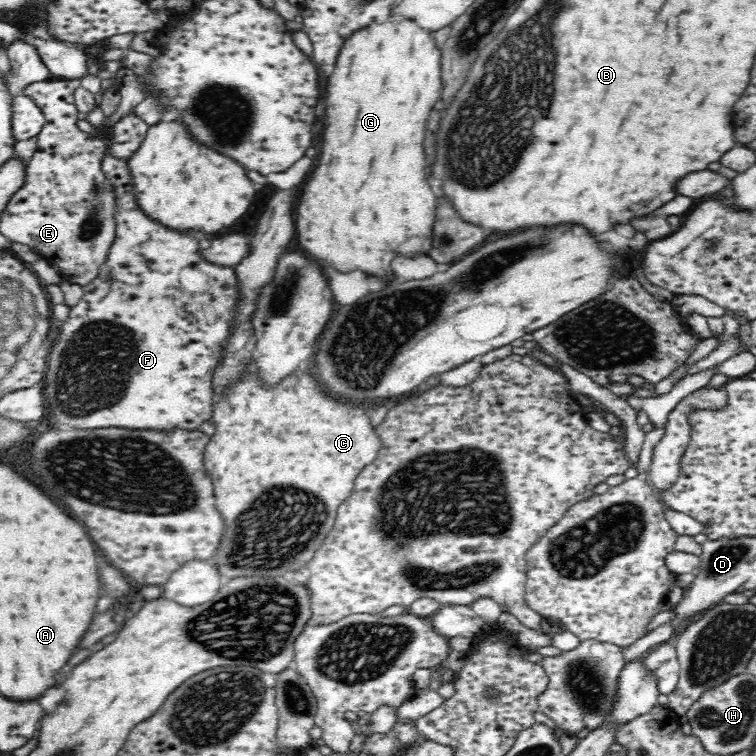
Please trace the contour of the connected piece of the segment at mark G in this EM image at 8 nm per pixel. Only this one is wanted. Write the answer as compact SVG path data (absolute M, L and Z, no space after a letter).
M392 14L384 22L368 24L366 28L354 30L350 36L344 39L341 44L336 62L333 64L333 71L326 80L326 120L328 125L324 132L324 158L318 160L318 166L314 168L304 192L302 200L296 212L296 232L300 244L316 258L330 262L340 272L350 272L354 268L362 268L366 272L384 276L390 272L390 260L396 254L414 254L420 250L422 254L429 254L432 222L434 222L434 210L436 210L436 196L428 186L428 166L426 166L426 154L424 154L424 136L426 136L426 122L434 108L434 104L441 97L442 76L442 51L438 48L438 42L434 34L420 24L416 24L414 18Z

